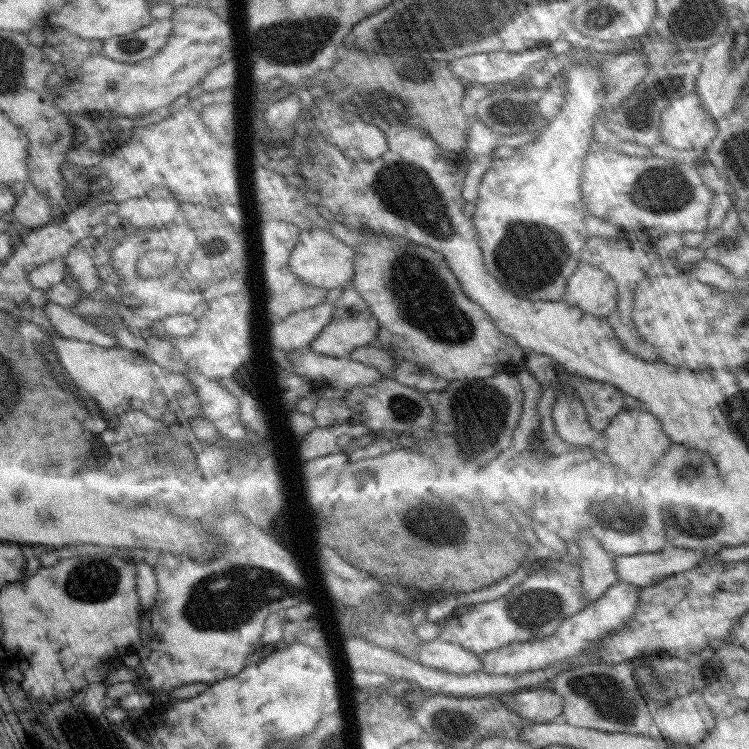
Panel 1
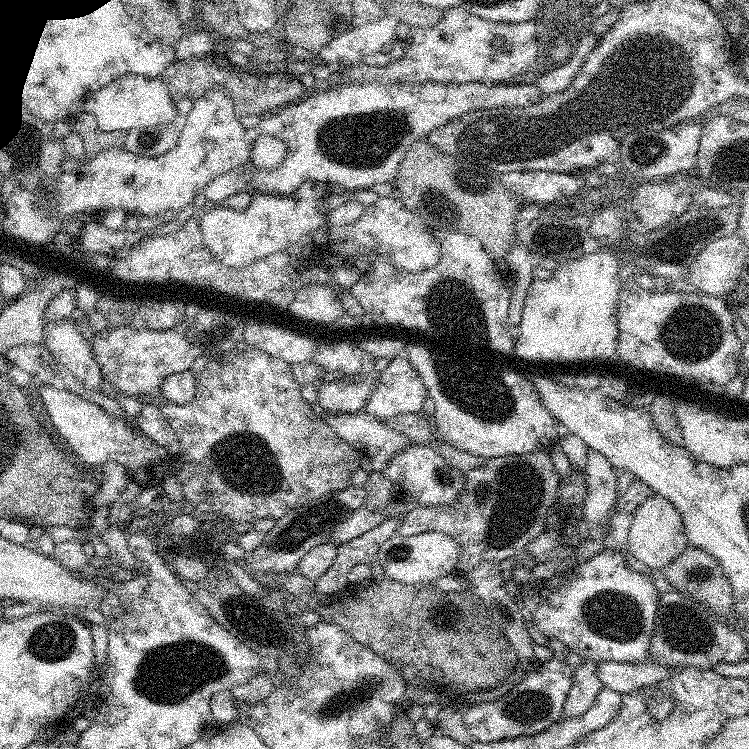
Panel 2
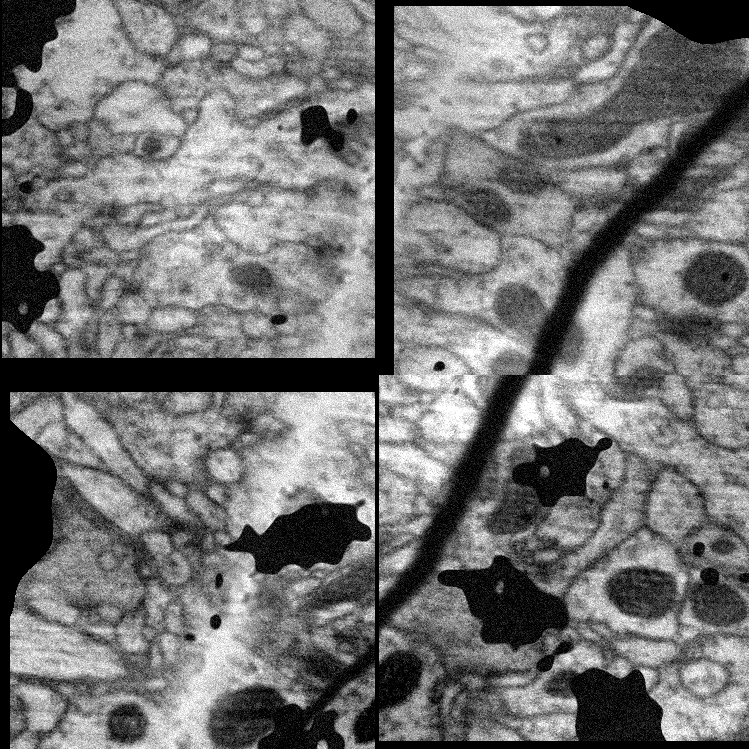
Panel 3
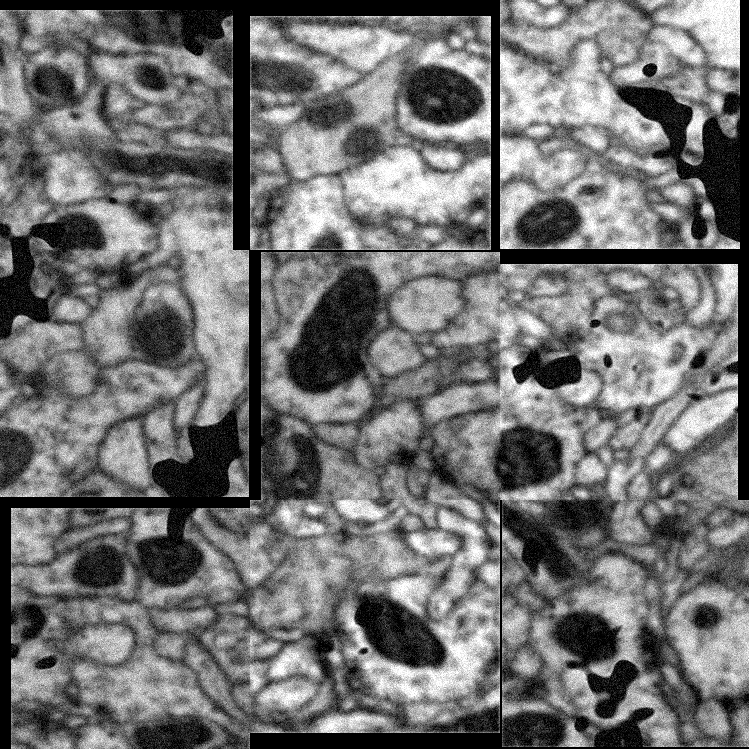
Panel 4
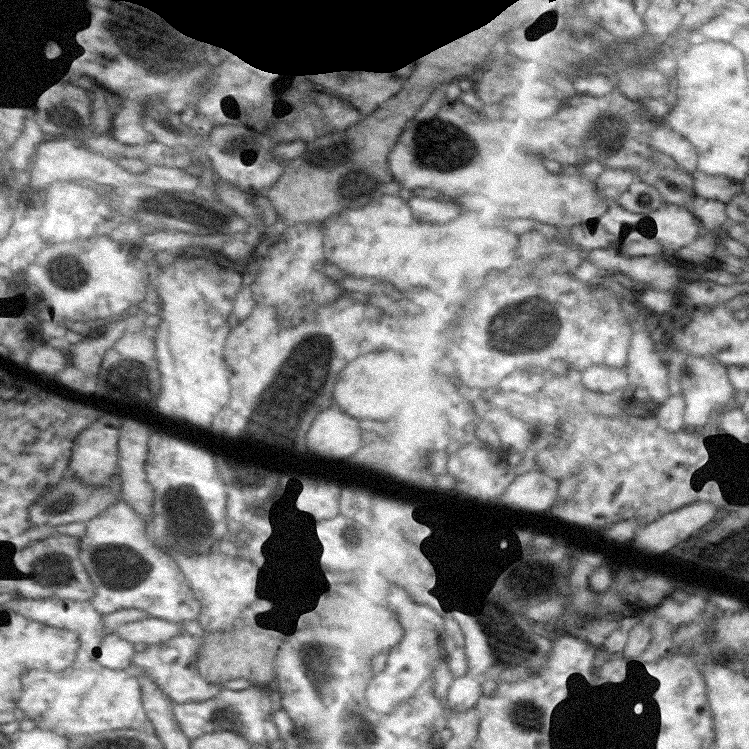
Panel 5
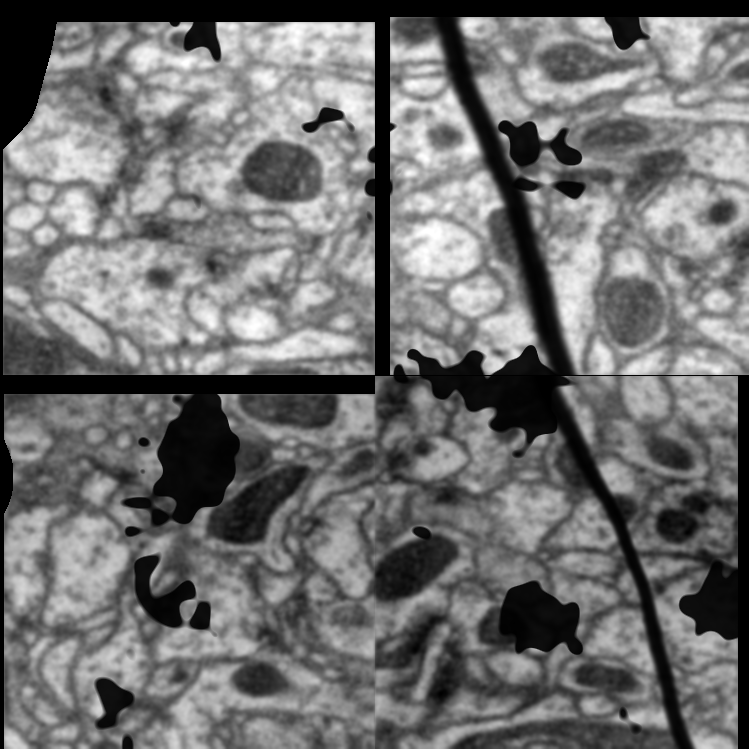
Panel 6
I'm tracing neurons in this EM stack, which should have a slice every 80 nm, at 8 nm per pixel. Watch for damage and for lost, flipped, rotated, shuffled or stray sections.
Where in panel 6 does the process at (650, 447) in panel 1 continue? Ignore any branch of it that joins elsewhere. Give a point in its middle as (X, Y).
(645, 399)

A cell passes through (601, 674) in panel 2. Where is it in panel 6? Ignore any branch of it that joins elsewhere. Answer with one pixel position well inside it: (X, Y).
(573, 563)

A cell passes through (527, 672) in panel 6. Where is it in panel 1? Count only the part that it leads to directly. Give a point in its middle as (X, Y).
(441, 655)

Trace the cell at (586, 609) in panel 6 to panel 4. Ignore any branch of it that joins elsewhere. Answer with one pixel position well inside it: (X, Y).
(246, 662)

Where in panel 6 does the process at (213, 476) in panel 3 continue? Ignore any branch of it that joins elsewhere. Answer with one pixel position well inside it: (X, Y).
(248, 323)

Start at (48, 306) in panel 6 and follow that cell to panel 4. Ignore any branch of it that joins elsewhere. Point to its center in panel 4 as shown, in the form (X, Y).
(702, 418)

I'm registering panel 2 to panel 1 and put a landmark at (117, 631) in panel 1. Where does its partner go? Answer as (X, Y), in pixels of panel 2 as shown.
(70, 695)

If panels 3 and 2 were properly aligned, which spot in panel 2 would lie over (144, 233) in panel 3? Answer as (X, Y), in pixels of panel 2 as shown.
(122, 238)

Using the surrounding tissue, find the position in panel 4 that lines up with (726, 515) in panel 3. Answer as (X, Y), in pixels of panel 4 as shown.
(72, 471)

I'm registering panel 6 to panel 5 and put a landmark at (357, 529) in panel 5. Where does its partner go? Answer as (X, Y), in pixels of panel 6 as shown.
(423, 441)

